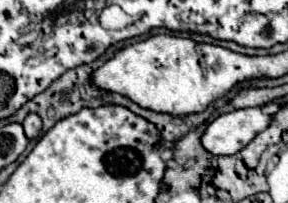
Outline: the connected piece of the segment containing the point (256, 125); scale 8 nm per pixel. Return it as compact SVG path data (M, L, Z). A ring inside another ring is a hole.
M257 107L235 109L211 121L201 135L201 145L213 155L233 155L243 149L259 131L269 125L269 117Z

